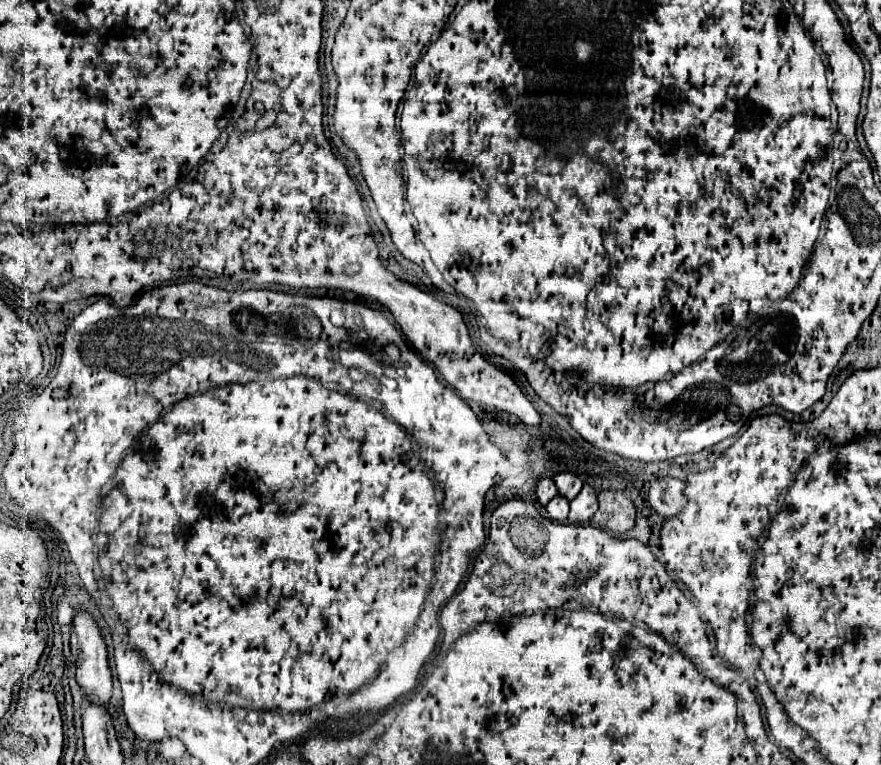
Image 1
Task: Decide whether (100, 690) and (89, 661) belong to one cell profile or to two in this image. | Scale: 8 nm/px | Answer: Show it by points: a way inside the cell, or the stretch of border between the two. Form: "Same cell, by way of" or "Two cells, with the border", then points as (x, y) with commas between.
Same cell, by way of (92, 676)

